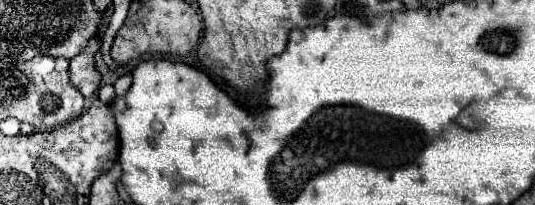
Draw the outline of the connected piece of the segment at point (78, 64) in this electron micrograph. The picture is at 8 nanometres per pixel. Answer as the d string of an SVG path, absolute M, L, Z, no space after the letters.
M94 39L82 55L70 59L70 67L68 67L70 81L72 85L76 85L76 89L80 89L84 97L94 95L94 91L100 85L100 73L94 67L94 55L98 49L100 49L100 43Z

